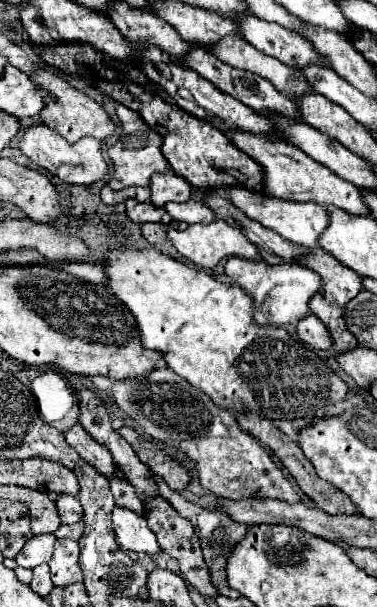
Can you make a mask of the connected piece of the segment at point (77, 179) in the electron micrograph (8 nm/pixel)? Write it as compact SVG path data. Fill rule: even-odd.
M34 124L24 132L24 136L20 140L20 150L38 168L48 170L50 174L58 176L60 180L64 180L68 184L90 186L94 182L102 180L108 172L108 166L100 152L100 142L96 138L82 138L76 144L68 144L64 138L60 138L60 134L54 134L54 130L46 128L44 124Z

